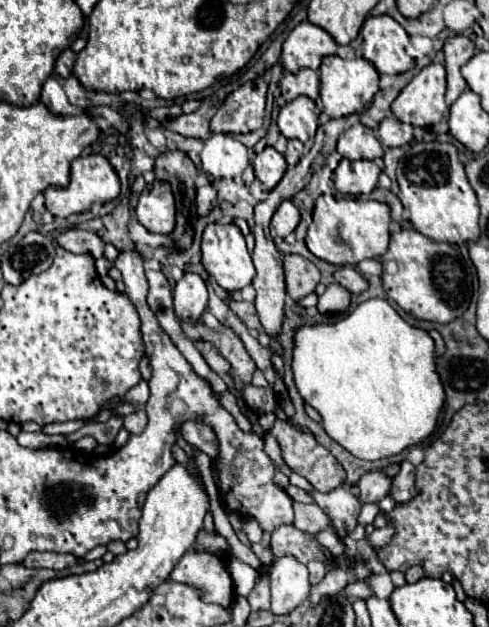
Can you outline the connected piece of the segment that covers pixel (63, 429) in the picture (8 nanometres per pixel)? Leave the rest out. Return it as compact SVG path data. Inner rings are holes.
M83 420L65 421L65 423L47 423L41 427L41 431L47 435L67 435L80 429L85 424Z

